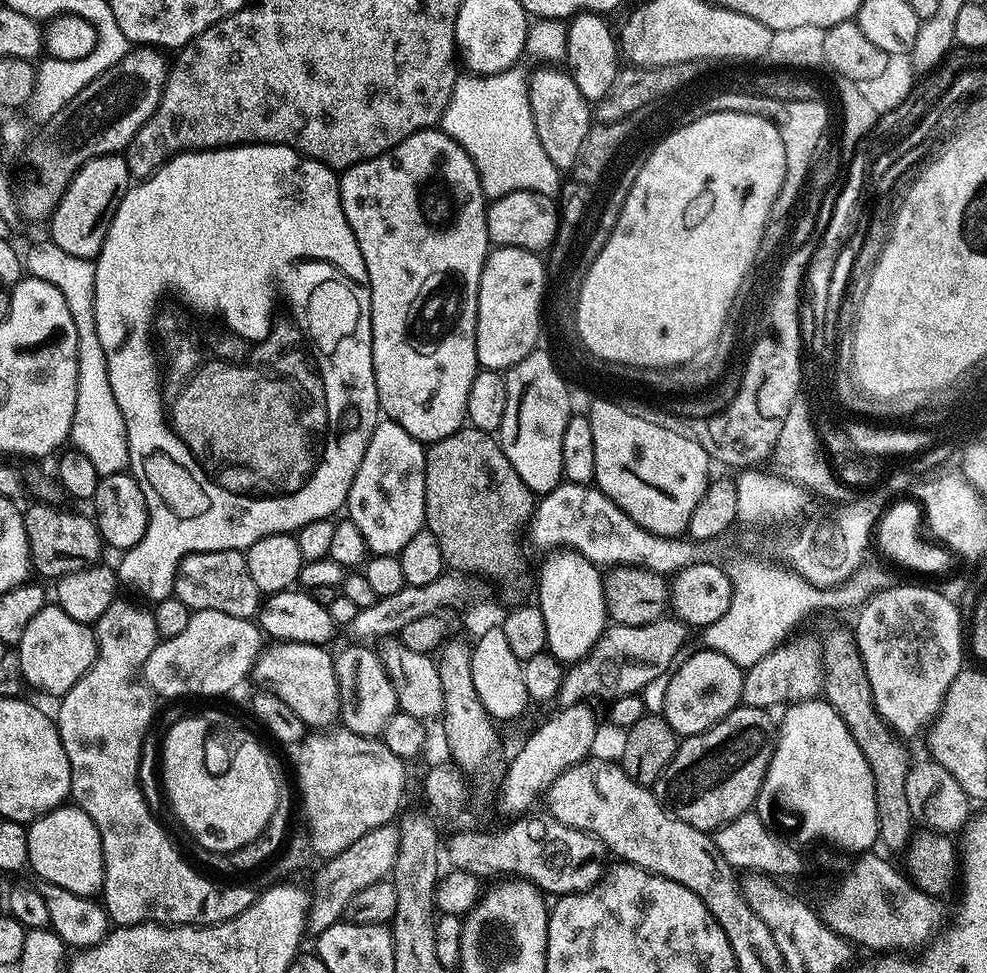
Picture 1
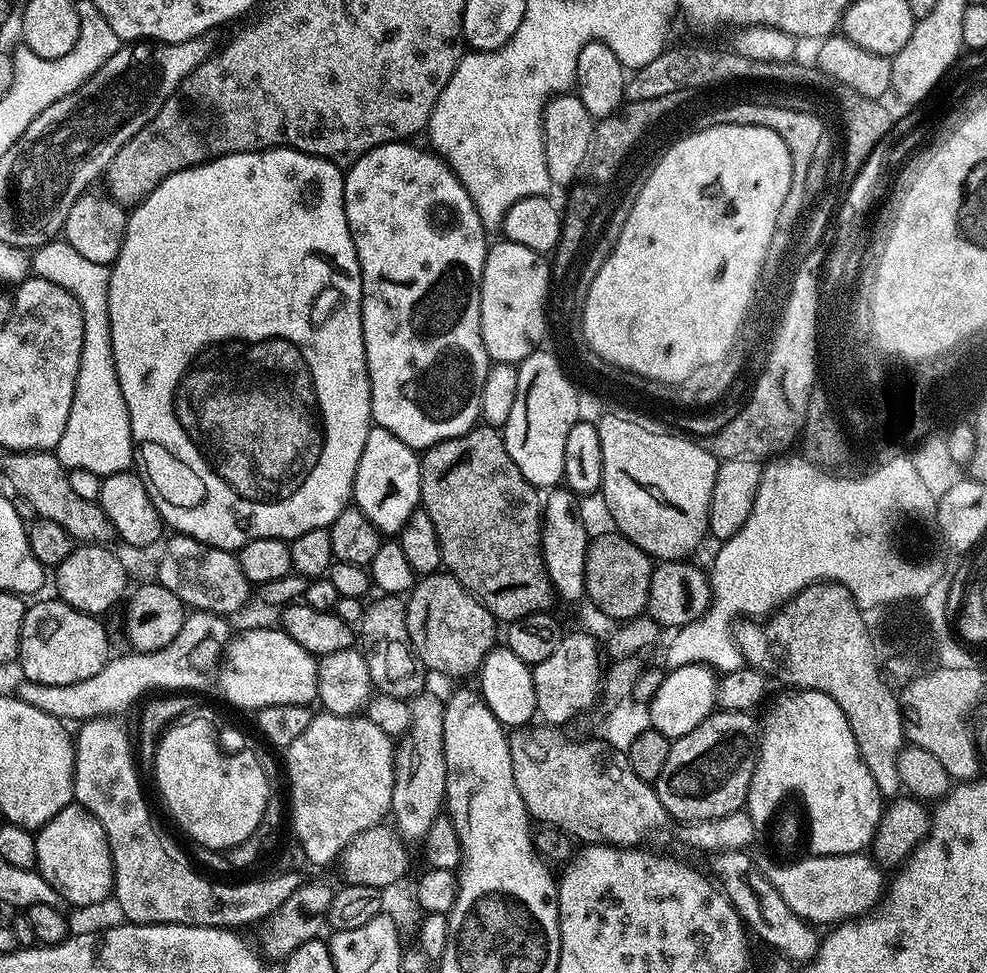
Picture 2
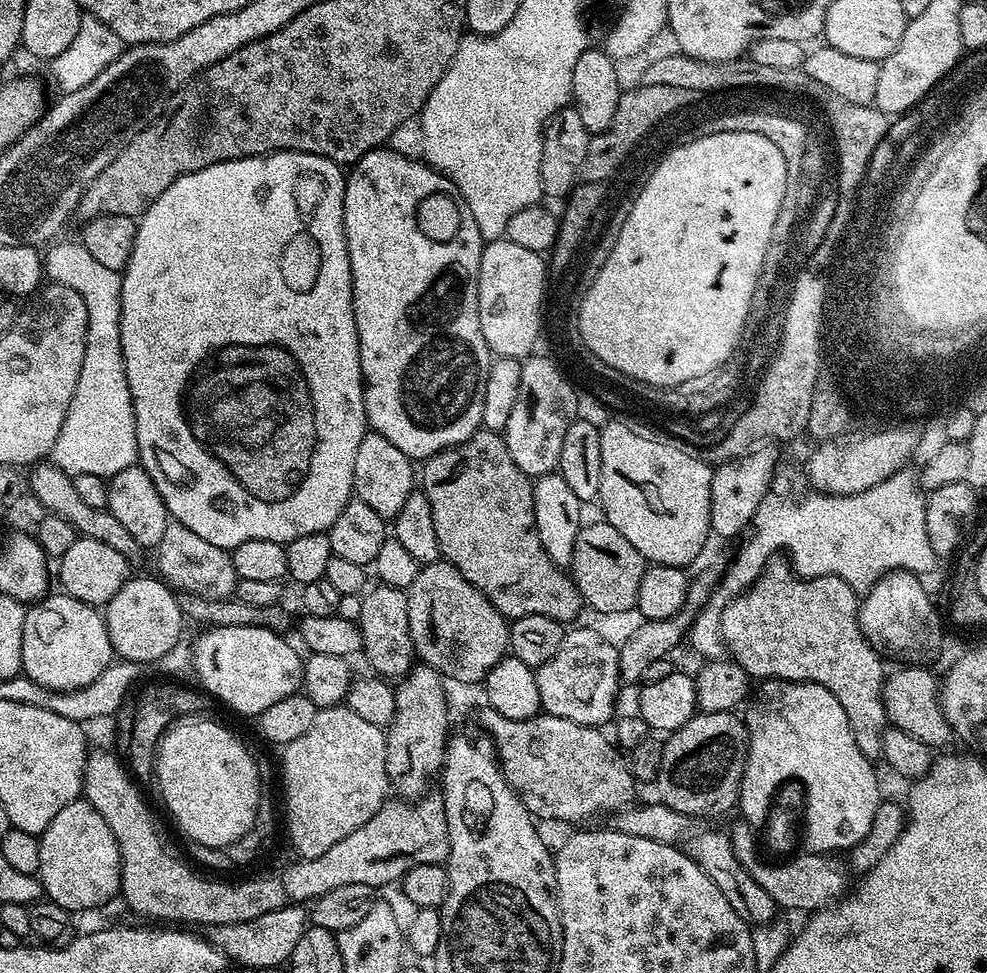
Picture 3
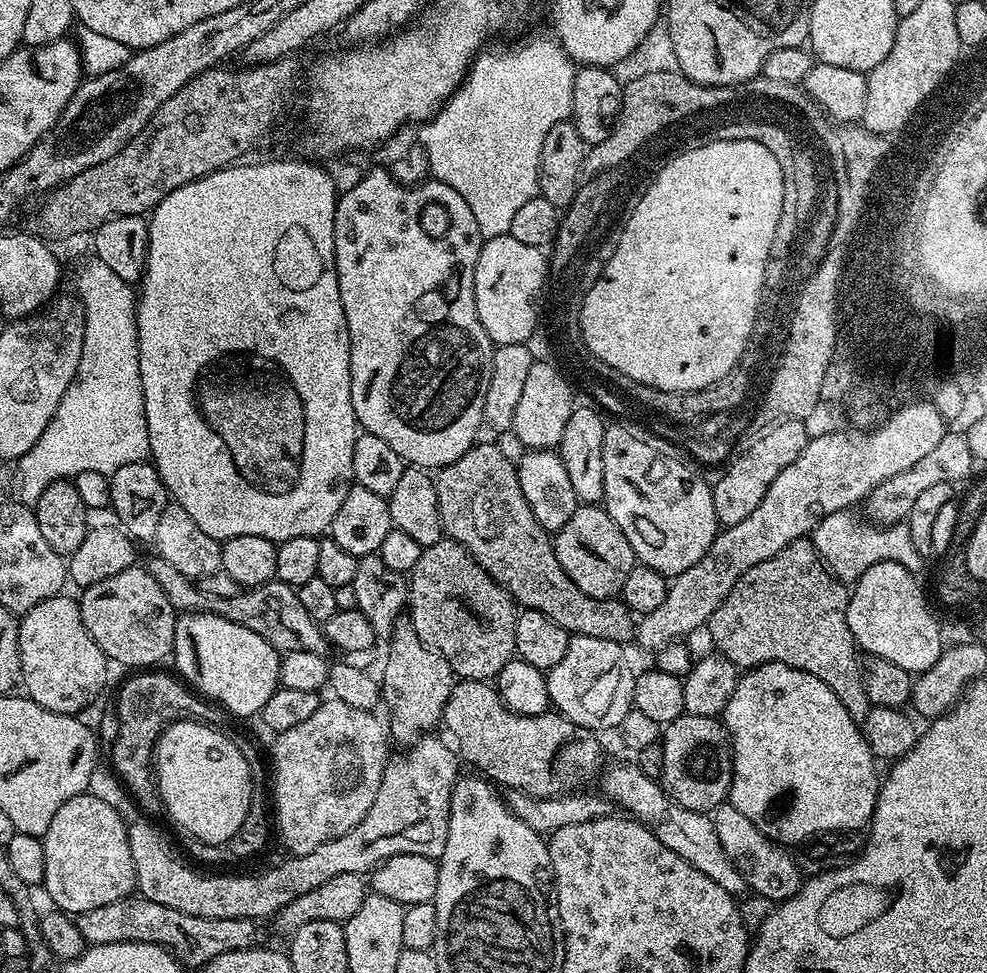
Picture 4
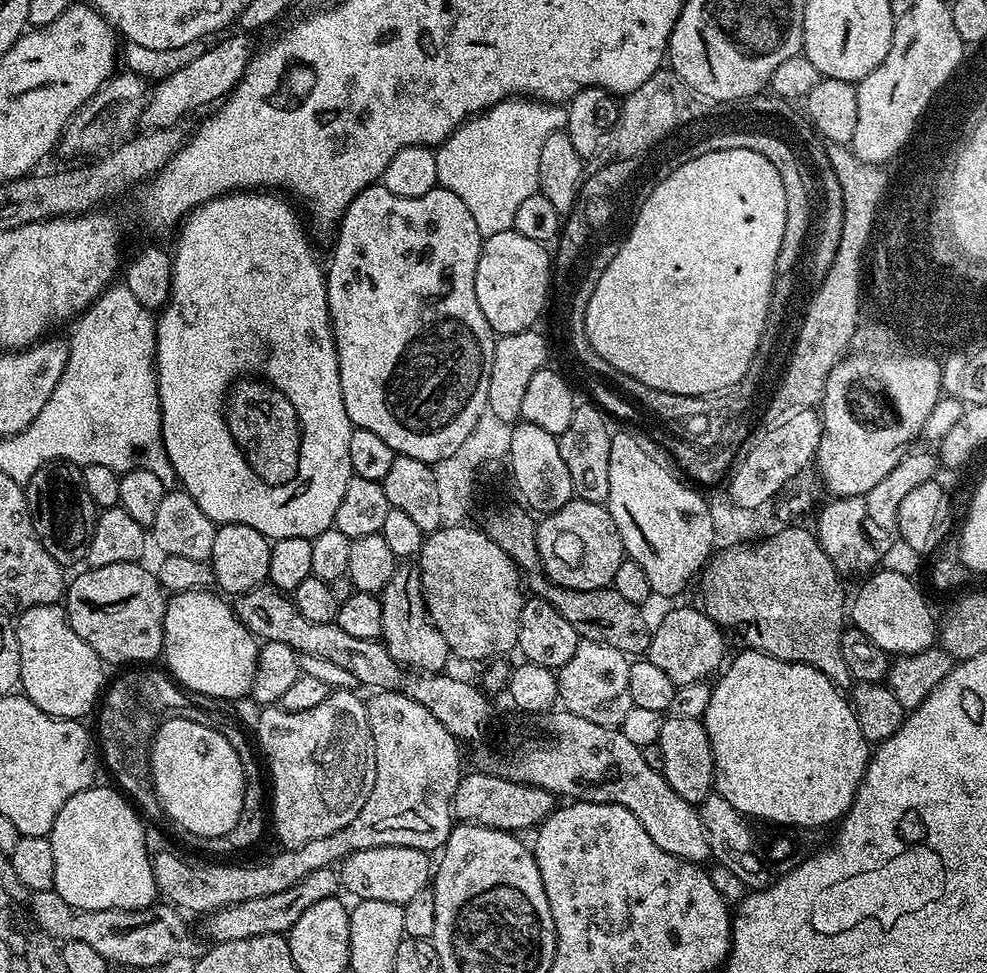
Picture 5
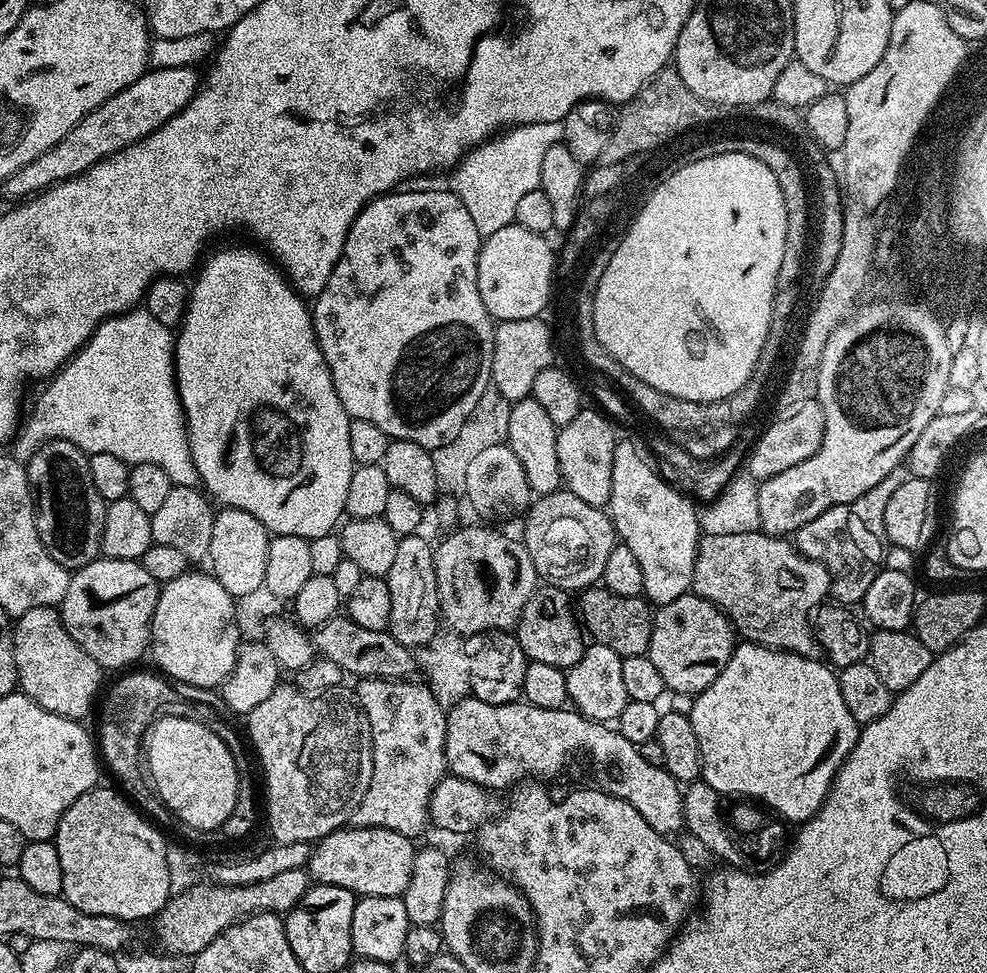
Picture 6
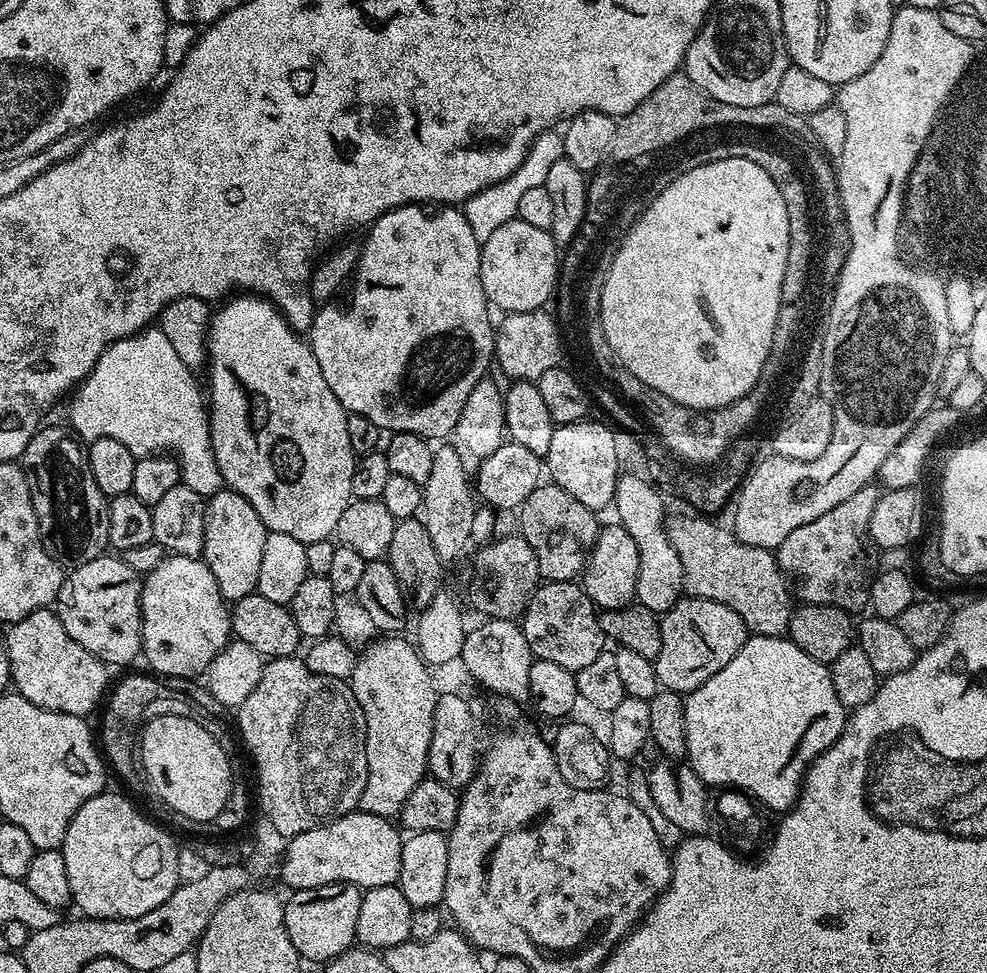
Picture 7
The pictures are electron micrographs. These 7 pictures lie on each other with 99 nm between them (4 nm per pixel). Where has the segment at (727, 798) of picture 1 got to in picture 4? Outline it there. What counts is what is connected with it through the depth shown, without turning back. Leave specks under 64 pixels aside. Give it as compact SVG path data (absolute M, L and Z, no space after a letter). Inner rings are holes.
M685 714L674 718L674 722L663 725L662 743L662 774L659 779L669 798L686 810L705 814L710 814L718 805L727 801L732 785L732 742L728 731L717 717L694 717Z

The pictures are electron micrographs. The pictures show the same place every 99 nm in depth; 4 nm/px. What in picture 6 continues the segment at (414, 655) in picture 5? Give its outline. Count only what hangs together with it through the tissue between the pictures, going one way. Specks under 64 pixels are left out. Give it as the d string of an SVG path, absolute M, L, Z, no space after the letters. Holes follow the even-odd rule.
M424 534L399 537L398 551L386 579L392 607L387 631L413 650L432 644L438 636L436 631L442 628L442 617L434 578L434 548Z

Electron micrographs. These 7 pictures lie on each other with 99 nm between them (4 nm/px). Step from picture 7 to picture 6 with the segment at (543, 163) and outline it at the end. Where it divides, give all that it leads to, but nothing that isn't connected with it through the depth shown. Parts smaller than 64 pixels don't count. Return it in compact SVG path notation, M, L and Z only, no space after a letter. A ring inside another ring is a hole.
M534 122L517 124L465 152L460 163L451 169L451 191L466 206L474 226L478 226L481 237L487 238L502 226L515 224L514 213L518 202L530 190L540 187L542 161L550 146L561 143L564 125L561 122Z

